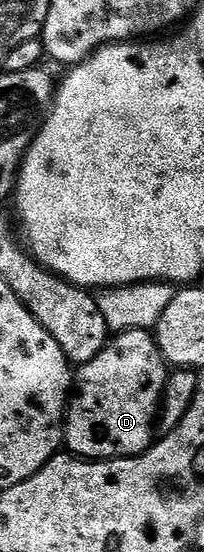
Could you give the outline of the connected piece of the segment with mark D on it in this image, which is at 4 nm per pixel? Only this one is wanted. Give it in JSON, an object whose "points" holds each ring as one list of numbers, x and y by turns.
{"points":[[149,330,115,334,98,356,75,370,74,392,64,422,67,452,81,459,115,459,138,457,151,449,152,429,154,433,169,372,170,366]]}

